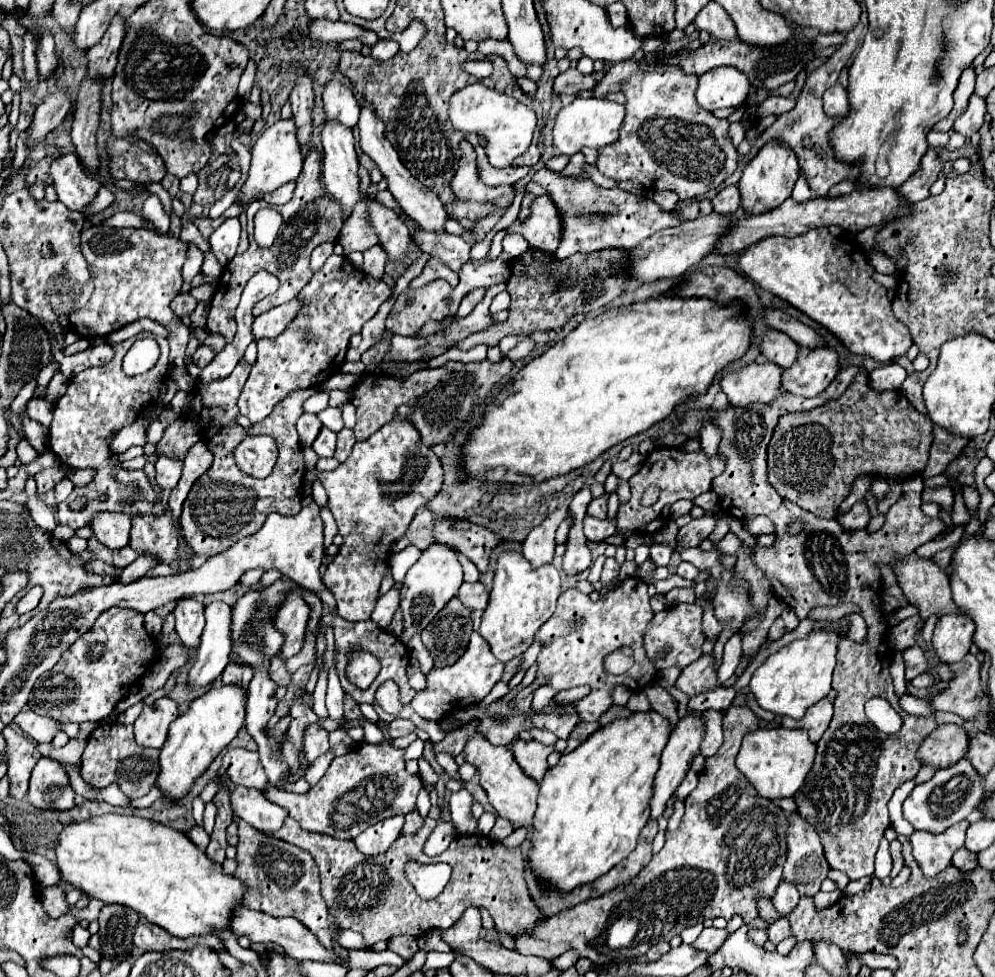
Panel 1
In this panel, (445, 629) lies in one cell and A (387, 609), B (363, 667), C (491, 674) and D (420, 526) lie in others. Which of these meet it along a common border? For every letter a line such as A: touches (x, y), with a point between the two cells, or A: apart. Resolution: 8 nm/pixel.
A: apart
B: apart
C: touches (459, 657)
D: apart

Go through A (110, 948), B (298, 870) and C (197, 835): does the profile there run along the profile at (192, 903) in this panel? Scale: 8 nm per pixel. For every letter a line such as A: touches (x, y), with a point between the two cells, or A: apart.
A: touches (125, 905)
B: touches (244, 883)
C: touches (194, 842)

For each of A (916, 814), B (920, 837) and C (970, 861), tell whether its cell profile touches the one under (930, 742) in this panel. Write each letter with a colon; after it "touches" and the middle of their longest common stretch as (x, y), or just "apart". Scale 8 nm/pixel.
A: touches (952, 764)
B: apart
C: apart

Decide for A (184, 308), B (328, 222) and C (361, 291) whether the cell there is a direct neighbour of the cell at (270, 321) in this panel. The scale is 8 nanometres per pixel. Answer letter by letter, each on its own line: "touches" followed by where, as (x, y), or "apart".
A: apart
B: touches (278, 304)
C: touches (287, 325)

